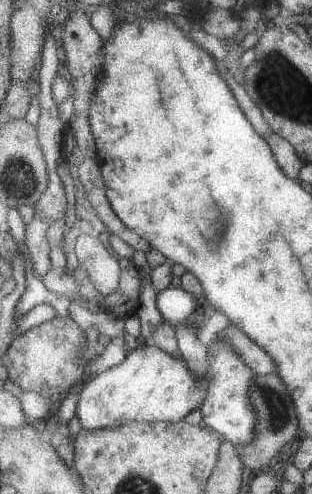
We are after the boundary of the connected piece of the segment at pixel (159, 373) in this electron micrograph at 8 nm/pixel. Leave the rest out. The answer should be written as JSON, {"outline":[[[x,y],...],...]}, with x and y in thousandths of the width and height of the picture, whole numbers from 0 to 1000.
{"outline":[[[478,692],[417,711],[410,725],[365,745],[311,761],[263,791],[247,844],[282,870],[391,862],[429,850],[468,854],[577,854],[609,834],[660,818],[679,769],[635,769],[590,721],[558,721]]]}

